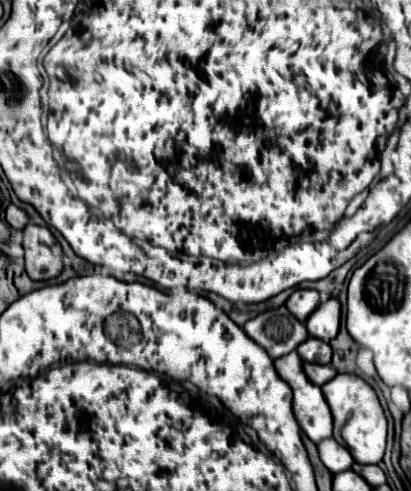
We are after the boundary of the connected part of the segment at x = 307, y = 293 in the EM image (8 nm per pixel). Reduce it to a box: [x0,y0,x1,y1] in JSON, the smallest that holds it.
[286,288,320,322]

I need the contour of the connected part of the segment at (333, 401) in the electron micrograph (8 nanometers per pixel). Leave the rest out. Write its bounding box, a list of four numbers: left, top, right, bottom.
[322,374,386,464]

